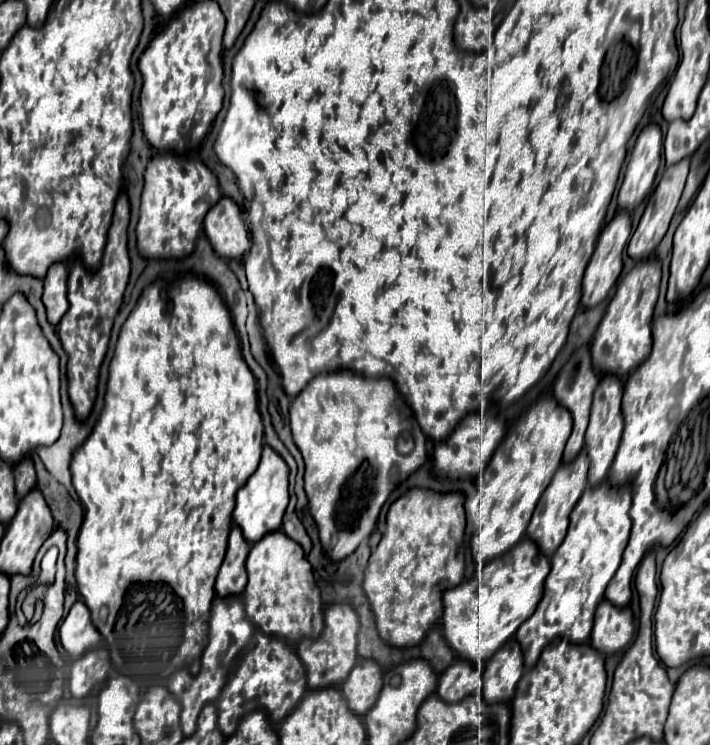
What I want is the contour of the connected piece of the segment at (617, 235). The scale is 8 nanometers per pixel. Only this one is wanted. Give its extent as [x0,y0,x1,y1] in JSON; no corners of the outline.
[582,211,632,307]

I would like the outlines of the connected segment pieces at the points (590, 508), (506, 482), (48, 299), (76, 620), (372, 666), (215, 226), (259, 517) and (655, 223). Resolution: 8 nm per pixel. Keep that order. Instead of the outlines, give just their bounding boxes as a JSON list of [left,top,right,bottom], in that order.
[[516,481,632,669],[462,397,570,567],[44,263,68,327],[60,601,100,659],[342,659,382,715],[204,197,250,259],[234,445,288,543],[628,159,690,261]]

